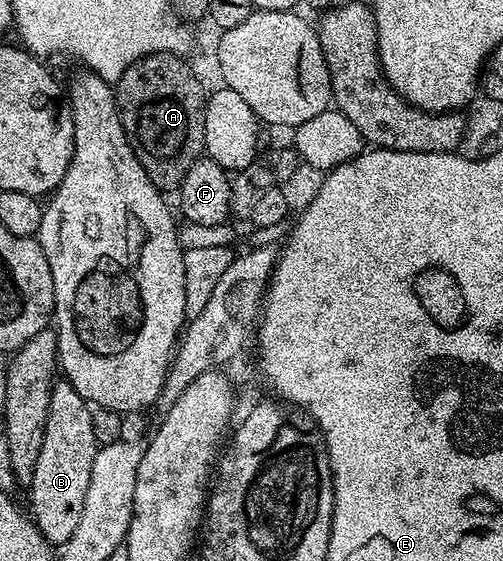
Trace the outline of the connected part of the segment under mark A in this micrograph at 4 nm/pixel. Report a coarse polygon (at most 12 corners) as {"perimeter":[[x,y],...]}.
{"perimeter":[[179,54],[114,83],[126,140],[161,192],[205,153],[206,89]]}

